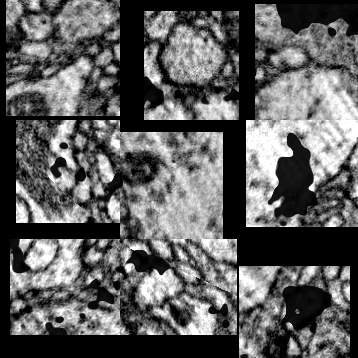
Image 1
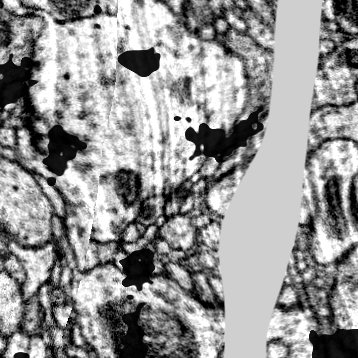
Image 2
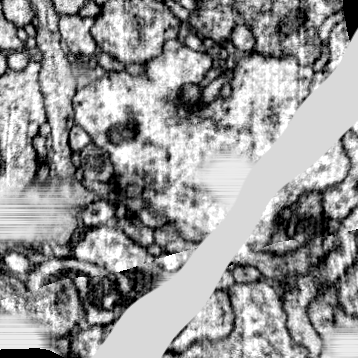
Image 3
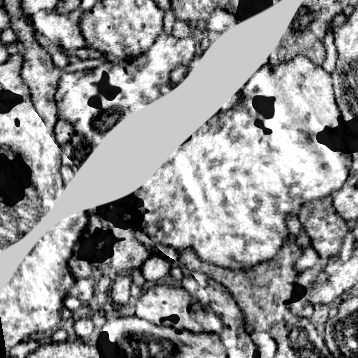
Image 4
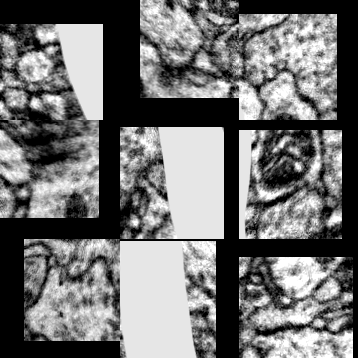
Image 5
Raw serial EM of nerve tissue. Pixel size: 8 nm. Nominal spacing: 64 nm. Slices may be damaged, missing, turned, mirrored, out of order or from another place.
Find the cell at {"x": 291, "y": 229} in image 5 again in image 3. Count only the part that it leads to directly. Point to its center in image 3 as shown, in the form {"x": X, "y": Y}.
{"x": 35, "y": 301}

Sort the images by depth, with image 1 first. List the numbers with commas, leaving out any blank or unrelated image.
1, 2, 4, 3, 5

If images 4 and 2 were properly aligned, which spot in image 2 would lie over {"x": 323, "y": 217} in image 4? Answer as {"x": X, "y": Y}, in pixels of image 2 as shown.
{"x": 188, "y": 15}

